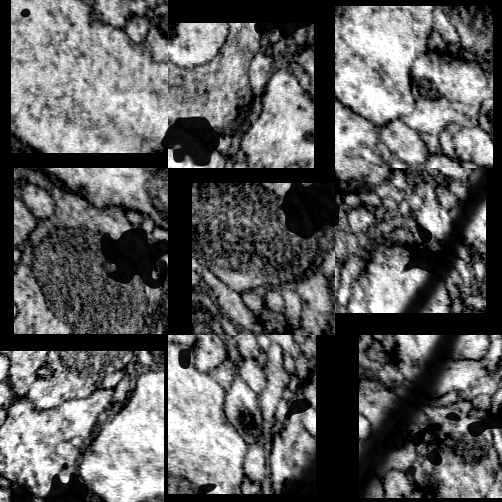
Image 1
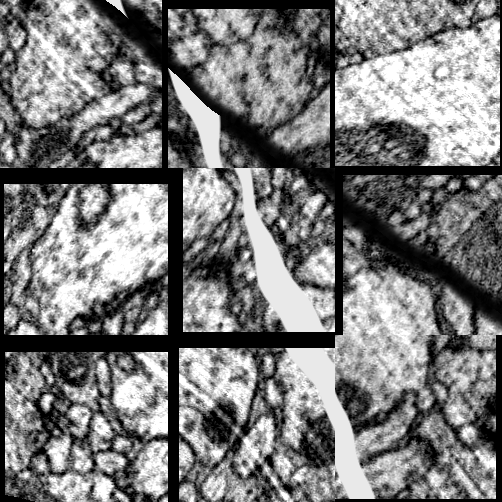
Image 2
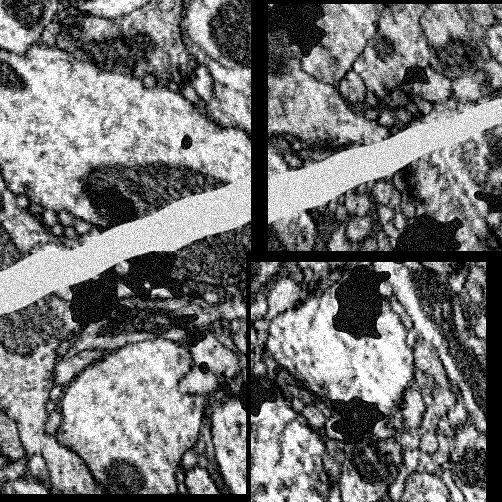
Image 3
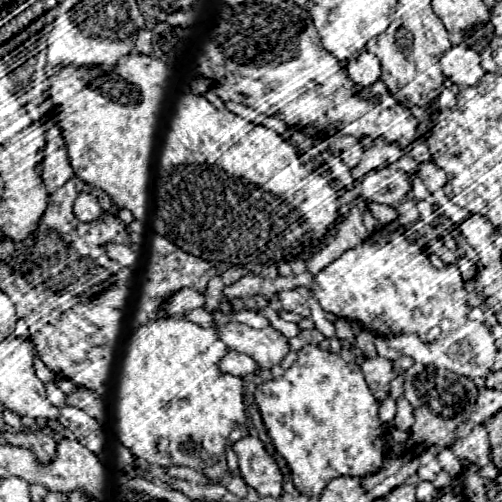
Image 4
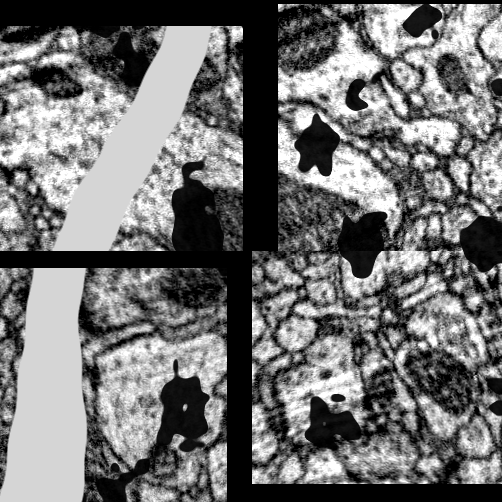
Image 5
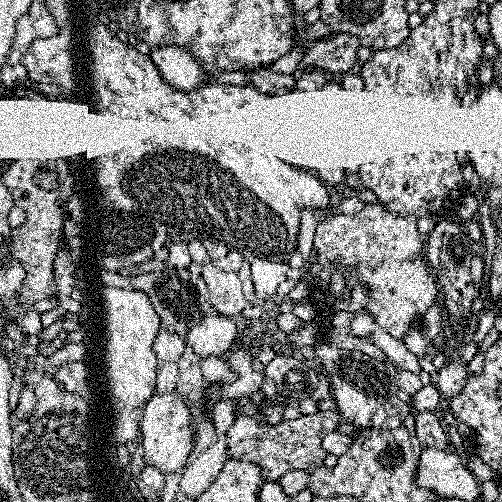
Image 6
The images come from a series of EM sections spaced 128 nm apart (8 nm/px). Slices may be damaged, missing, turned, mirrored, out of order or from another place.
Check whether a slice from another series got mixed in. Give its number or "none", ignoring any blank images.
none

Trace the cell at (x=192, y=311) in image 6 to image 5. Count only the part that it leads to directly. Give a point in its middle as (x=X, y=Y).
(x=277, y=308)

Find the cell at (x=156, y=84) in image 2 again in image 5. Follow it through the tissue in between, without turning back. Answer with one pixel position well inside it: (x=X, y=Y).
(x=422, y=162)

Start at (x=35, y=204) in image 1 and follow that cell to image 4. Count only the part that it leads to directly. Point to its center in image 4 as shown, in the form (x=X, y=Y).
(x=58, y=172)

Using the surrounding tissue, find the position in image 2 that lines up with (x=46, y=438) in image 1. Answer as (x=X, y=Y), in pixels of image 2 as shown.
(x=470, y=366)

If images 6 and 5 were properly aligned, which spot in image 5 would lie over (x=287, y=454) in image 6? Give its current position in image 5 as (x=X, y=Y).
(x=379, y=463)

